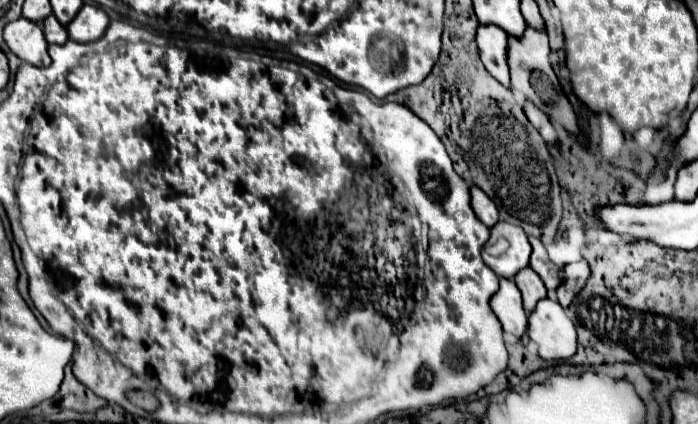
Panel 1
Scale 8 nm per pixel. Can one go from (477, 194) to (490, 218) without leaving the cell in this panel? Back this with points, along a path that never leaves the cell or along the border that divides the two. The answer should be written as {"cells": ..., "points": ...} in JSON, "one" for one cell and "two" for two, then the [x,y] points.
{"cells":"one","points":[[488,218]]}

